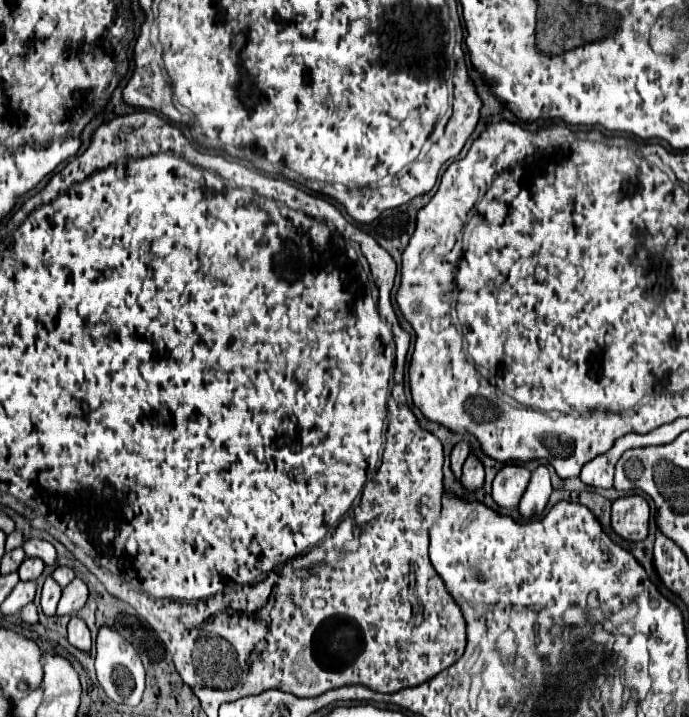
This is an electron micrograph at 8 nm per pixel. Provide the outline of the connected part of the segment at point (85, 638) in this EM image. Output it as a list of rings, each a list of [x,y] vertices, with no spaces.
[[[72,617],[68,623],[68,643],[84,653],[90,651],[90,629],[78,617]]]

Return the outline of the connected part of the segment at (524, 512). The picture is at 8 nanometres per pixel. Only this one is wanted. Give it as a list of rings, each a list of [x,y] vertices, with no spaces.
[[[540,465],[534,473],[532,473],[532,479],[530,479],[530,485],[526,489],[526,493],[522,495],[522,501],[520,501],[520,515],[524,519],[532,517],[532,515],[540,515],[548,503],[548,497],[552,493],[552,485],[550,485],[550,475],[548,475],[548,469],[544,465]]]

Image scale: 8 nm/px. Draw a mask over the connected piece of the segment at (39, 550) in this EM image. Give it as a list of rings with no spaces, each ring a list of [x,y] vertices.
[[[28,539],[22,549],[26,551],[26,557],[38,557],[46,565],[56,565],[56,549],[44,539]]]

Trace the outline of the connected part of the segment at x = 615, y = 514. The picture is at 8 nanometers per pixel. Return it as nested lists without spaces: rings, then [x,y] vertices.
[[[642,495],[620,497],[612,503],[612,529],[626,541],[644,541],[650,507]]]

